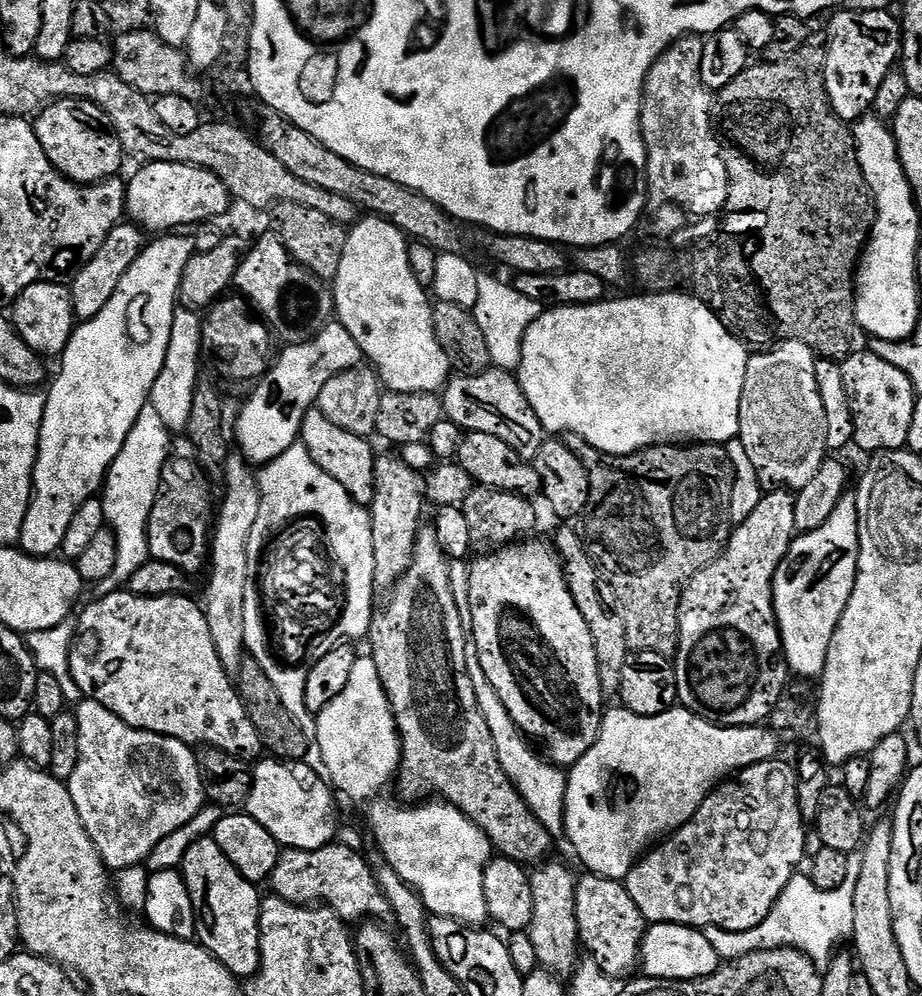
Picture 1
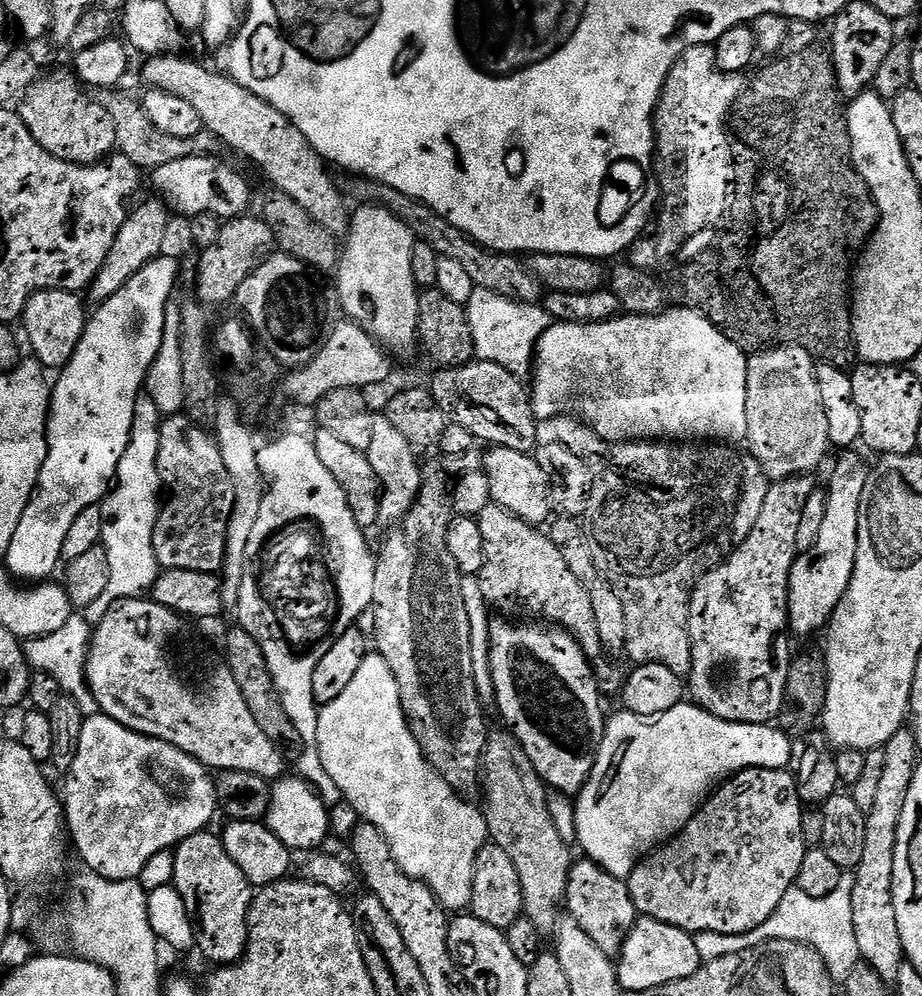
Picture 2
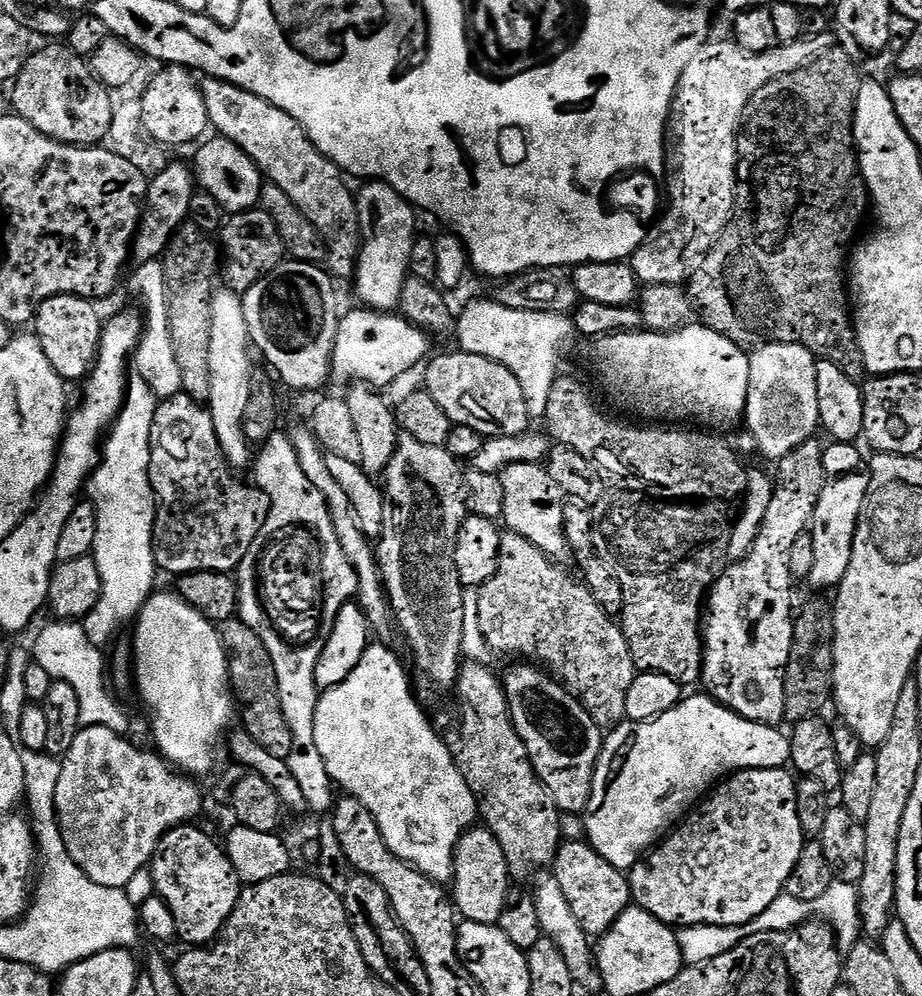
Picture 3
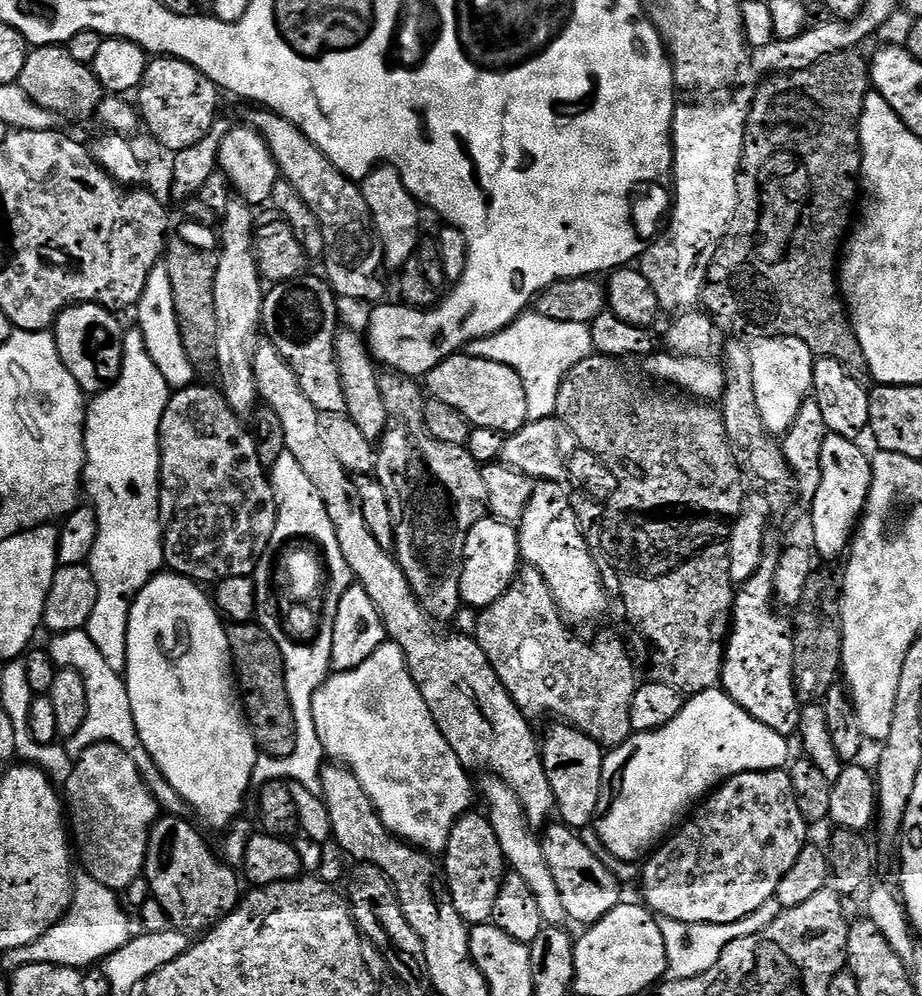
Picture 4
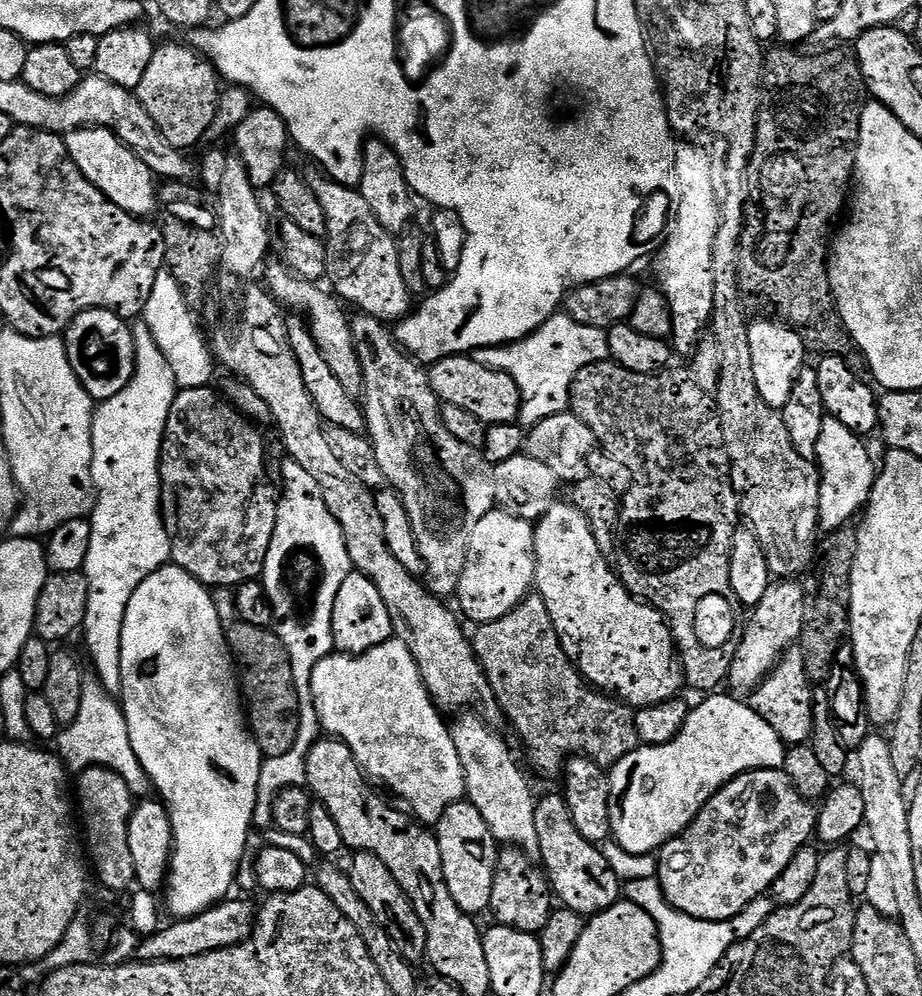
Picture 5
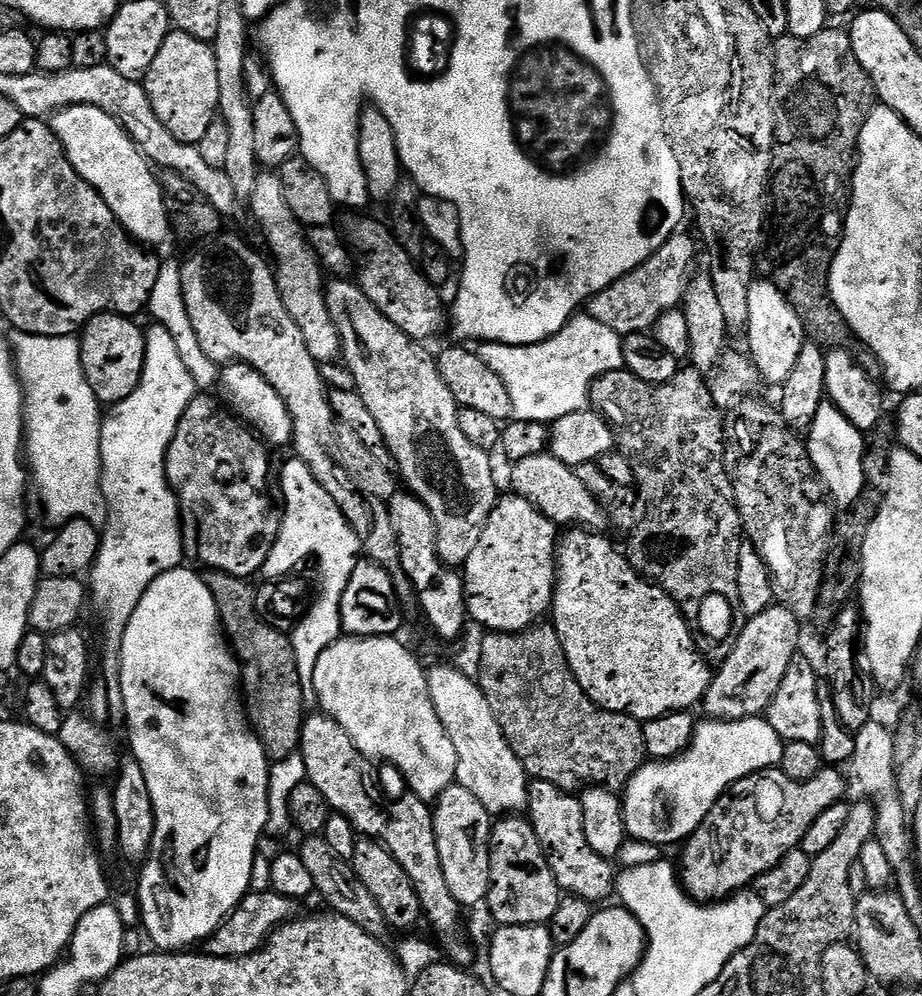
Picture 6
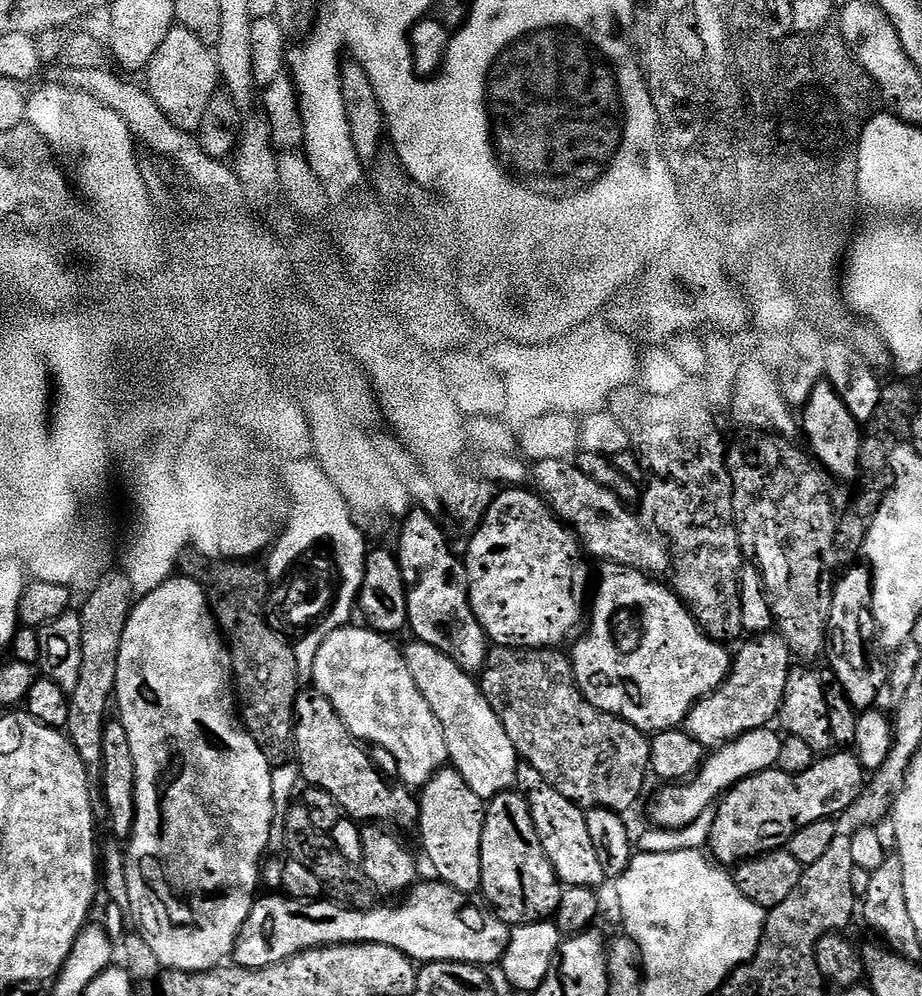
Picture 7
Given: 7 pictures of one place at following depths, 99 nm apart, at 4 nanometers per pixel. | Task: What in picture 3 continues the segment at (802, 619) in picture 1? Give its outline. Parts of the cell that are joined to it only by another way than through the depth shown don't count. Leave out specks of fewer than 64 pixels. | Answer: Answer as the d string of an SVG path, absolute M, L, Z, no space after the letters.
M832 442L829 445L824 448L824 489L810 525L814 542L814 570L808 575L807 583L832 590L842 582L846 570L850 570L852 543L856 537L856 526L860 523L860 513L864 511L869 473L866 460L860 457L856 444Z

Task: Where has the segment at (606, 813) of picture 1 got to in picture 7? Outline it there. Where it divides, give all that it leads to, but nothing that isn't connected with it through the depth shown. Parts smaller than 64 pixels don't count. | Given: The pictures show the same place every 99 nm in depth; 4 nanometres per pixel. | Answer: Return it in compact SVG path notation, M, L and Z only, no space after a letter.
M767 726L743 733L740 737L717 747L691 780L665 783L661 787L664 789L657 794L656 801L652 804L651 823L655 827L668 828L670 831L688 827L703 811L711 809L739 780L777 767L782 736L779 731L776 733L771 730L772 728Z

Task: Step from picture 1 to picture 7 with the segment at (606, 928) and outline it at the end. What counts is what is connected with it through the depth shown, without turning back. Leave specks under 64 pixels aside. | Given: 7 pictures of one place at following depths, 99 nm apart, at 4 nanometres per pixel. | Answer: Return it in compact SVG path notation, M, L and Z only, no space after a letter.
M523 762L516 766L515 787L532 807L534 826L546 850L546 858L550 858L561 885L599 889L600 883L605 883L606 877L598 862L598 850L594 850L594 842L590 838L590 826L586 826L585 809L570 802L570 798L562 798L562 794L558 794L558 790L554 790L552 783L542 778L542 774L534 770L534 766Z

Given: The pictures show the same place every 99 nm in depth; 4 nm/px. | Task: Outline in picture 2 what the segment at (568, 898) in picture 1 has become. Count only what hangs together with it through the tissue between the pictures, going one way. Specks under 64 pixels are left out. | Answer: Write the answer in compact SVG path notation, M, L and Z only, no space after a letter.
M493 731L488 737L484 754L482 757L482 792L484 788L484 804L482 803L482 811L484 813L484 821L488 827L488 835L491 843L502 846L502 850L506 850L506 854L510 854L510 862L514 862L514 870L518 870L518 882L522 882L522 902L524 903L524 916L530 922L534 922L534 926L538 926L541 932L548 934L555 929L556 925L562 919L562 905L565 903L564 895L566 894L566 882L568 875L574 863L573 849L566 842L562 842L562 837L558 835L558 830L554 827L554 818L550 816L550 799L549 789L546 787L544 780L538 774L538 770L534 770L534 762L530 762L530 758L526 758L526 750L522 750L522 746L517 742L516 737L511 731L504 732Z

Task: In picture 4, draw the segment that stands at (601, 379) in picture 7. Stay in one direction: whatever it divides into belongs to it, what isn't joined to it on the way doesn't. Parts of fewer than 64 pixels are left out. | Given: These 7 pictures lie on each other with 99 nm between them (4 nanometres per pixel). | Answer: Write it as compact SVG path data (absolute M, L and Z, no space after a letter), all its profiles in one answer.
M535 310L525 311L517 320L510 322L502 331L495 332L492 336L472 340L466 352L469 356L486 358L490 362L502 362L502 366L510 366L510 370L514 370L518 378L522 378L522 386L526 386L526 414L529 420L555 417L558 386L562 386L562 378L566 378L566 374L574 366L578 366L578 362L593 355L589 325L578 322L554 322L554 318L542 318Z

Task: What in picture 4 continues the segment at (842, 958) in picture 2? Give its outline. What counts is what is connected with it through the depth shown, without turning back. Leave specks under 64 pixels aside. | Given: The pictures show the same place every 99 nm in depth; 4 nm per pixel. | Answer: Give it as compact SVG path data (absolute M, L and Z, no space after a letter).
M773 898L762 902L762 906L758 906L758 910L754 910L754 914L746 914L746 918L729 924L687 924L665 916L659 917L662 938L666 942L667 979L685 980L710 970L710 966L714 966L714 962L718 962L722 950L726 946L730 946L730 942L762 930L770 922L774 922L774 918L778 918L781 911L779 902Z

